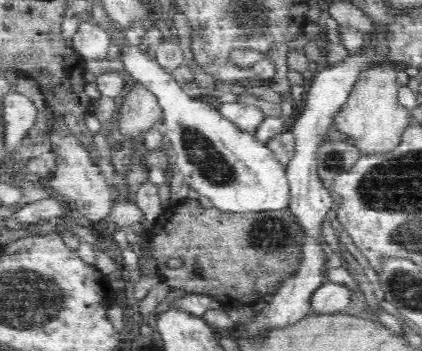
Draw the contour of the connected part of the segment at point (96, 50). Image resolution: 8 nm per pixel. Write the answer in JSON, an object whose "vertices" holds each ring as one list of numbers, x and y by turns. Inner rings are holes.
{"vertices":[[88,18,80,23,72,37,72,47,85,61,107,59,112,43,109,33]]}

